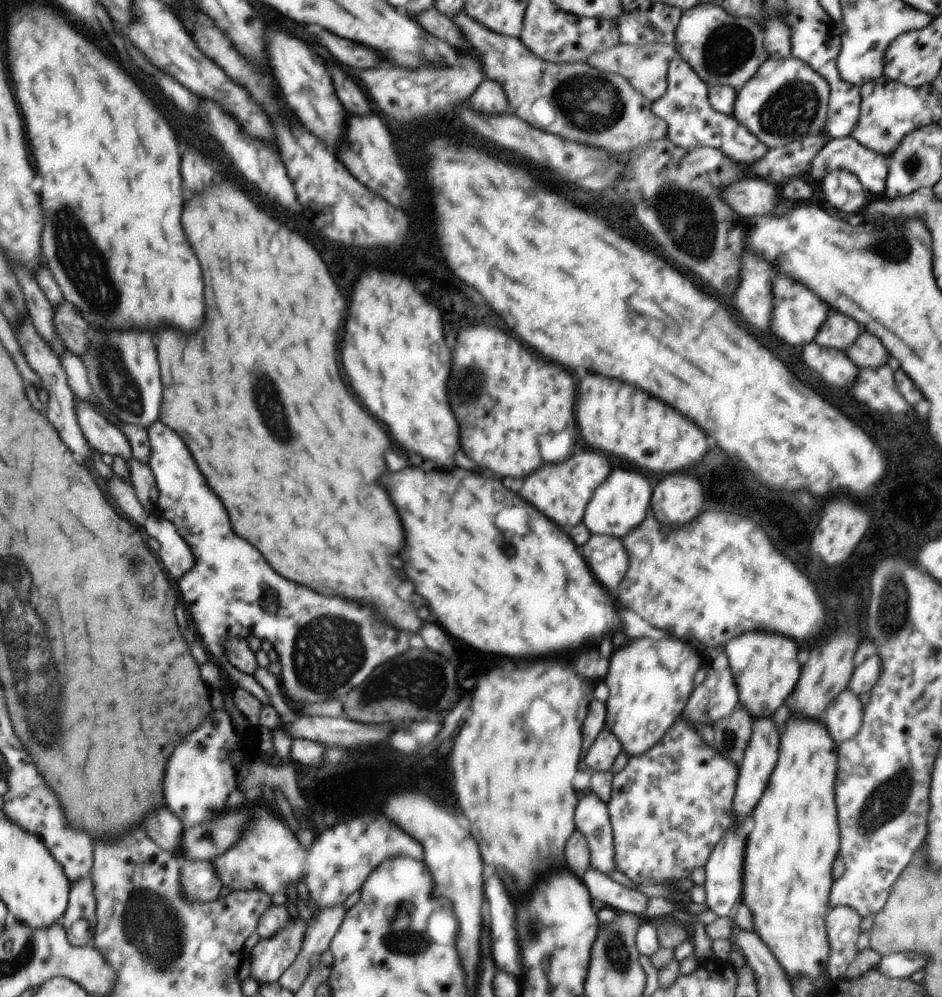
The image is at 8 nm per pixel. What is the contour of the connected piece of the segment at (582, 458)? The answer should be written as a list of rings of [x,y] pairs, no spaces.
[[[583,450],[561,464],[547,464],[539,468],[535,476],[527,476],[527,480],[523,480],[519,496],[539,508],[539,512],[543,512],[545,516],[551,516],[551,520],[555,520],[555,524],[559,524],[561,528],[571,528],[579,522],[579,518],[583,518],[585,504],[589,502],[593,490],[607,478],[609,470],[611,468],[605,456]]]

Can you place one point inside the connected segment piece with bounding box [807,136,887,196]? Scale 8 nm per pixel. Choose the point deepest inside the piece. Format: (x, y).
(844, 153)

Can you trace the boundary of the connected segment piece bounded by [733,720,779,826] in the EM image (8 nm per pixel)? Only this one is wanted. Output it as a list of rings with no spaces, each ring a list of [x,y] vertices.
[[[755,720],[754,728],[755,740],[750,737],[750,742],[743,752],[745,756],[742,758],[743,762],[740,761],[738,787],[735,788],[734,792],[735,810],[733,810],[733,816],[735,816],[735,820],[733,822],[739,824],[739,826],[745,822],[745,818],[747,818],[745,814],[749,814],[755,808],[757,800],[761,798],[761,792],[765,790],[767,780],[773,772],[773,766],[775,766],[775,760],[777,760],[777,748],[779,748],[777,732],[775,732],[775,726],[773,726],[771,720]]]

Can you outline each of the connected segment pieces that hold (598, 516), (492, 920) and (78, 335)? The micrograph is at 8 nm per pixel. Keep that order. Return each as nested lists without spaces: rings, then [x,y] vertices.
[[[615,468],[615,472],[611,472],[611,480],[607,480],[607,484],[595,492],[595,500],[591,500],[591,508],[587,508],[587,520],[583,520],[583,524],[591,528],[591,534],[623,538],[643,522],[645,514],[649,512],[649,496],[651,488],[643,474]]]
[[[499,878],[487,880],[487,932],[489,932],[489,952],[497,970],[511,976],[521,974],[521,954],[515,934],[515,910],[503,890]]]
[[[63,300],[59,306],[53,306],[53,310],[55,310],[55,326],[65,346],[73,354],[79,357],[85,356],[91,338],[89,338],[88,322],[83,318],[79,308],[75,308],[75,304],[71,304],[69,300]]]

